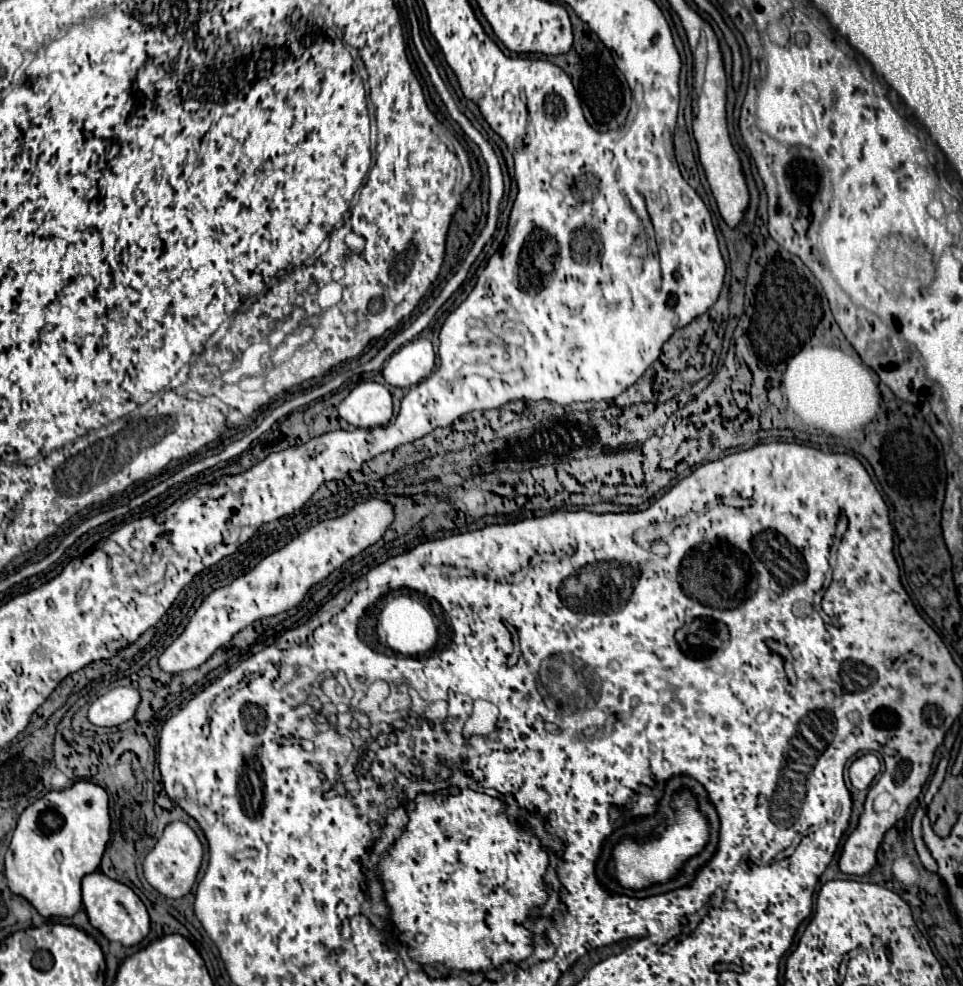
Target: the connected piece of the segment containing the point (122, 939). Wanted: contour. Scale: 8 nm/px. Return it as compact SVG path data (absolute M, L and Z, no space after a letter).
M100 871L90 873L82 879L82 901L90 923L100 929L108 941L118 941L124 947L132 947L150 933L150 917L140 897L124 883L110 879Z

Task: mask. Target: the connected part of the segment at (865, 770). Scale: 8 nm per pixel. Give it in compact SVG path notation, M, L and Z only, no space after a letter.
M872 753L858 757L858 759L850 765L850 769L848 769L848 777L850 777L852 785L854 785L856 789L860 789L860 791L862 791L862 789L868 789L878 773L880 773L880 761L878 761L878 757L872 755Z

